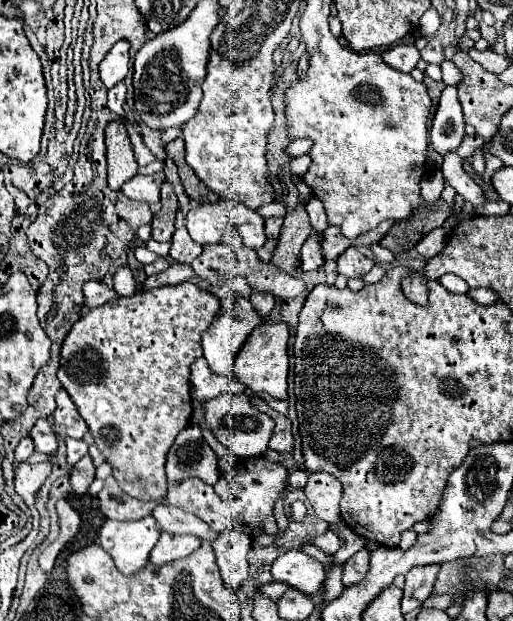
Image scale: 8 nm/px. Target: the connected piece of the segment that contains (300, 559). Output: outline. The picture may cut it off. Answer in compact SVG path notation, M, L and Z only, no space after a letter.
M296 549L282 553L272 563L270 573L272 573L274 581L288 583L290 587L294 587L306 595L316 593L316 589L320 589L322 581L326 579L322 563Z

